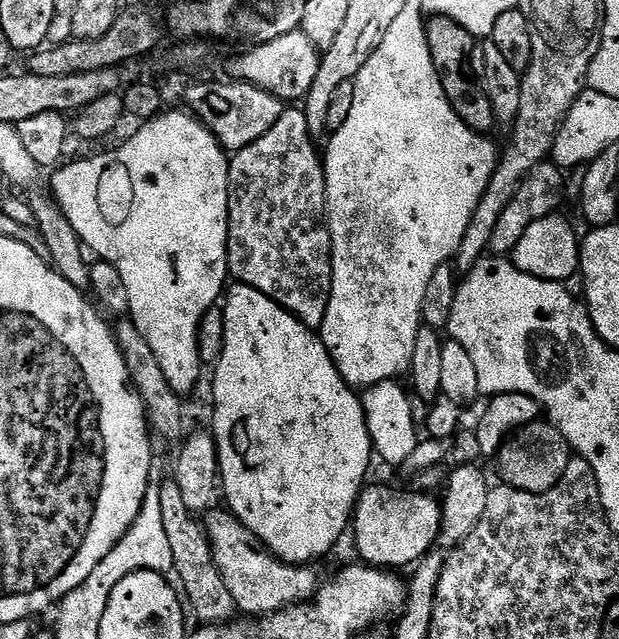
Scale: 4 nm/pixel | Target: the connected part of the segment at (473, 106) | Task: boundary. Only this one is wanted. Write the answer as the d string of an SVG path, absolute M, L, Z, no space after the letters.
M446 16L432 17L425 25L427 34L427 46L431 50L431 62L439 74L439 82L443 86L443 94L447 94L447 102L463 118L463 122L471 130L482 134L492 133L492 128L498 123L495 118L495 110L491 110L491 102L487 94L483 94L480 84L473 79L473 73L469 67L469 56L473 52L475 38L459 22L455 22Z

